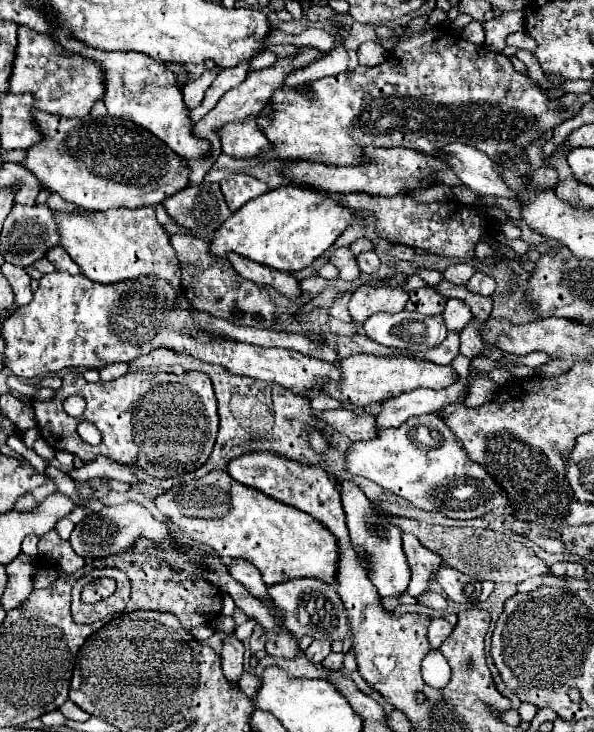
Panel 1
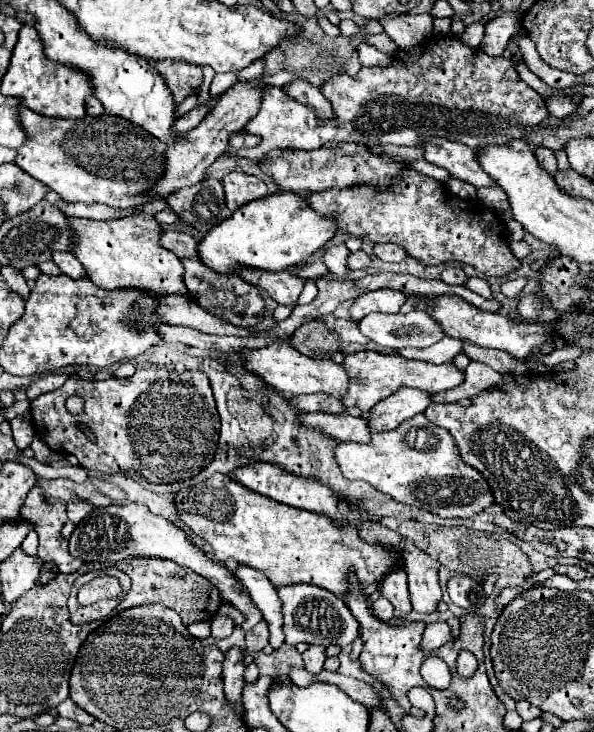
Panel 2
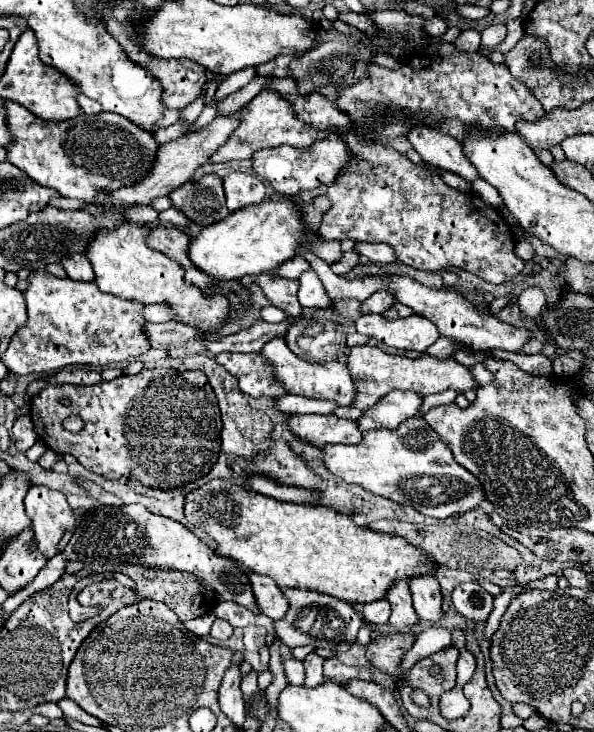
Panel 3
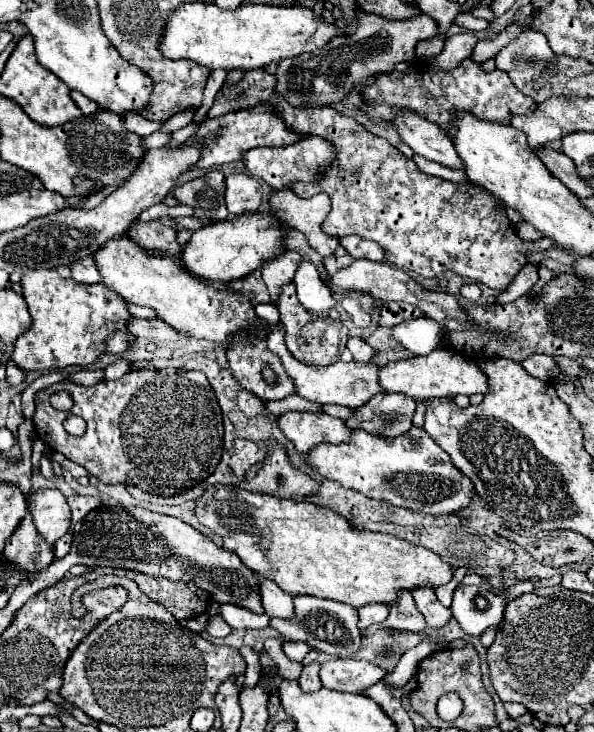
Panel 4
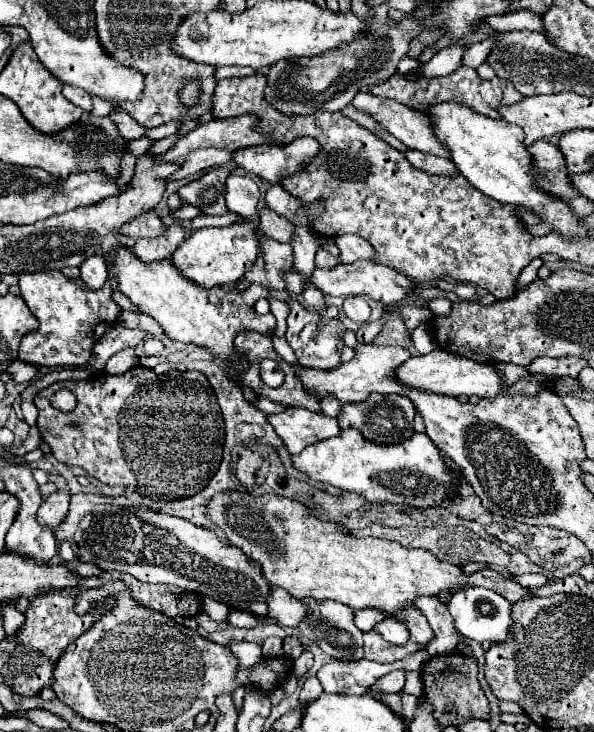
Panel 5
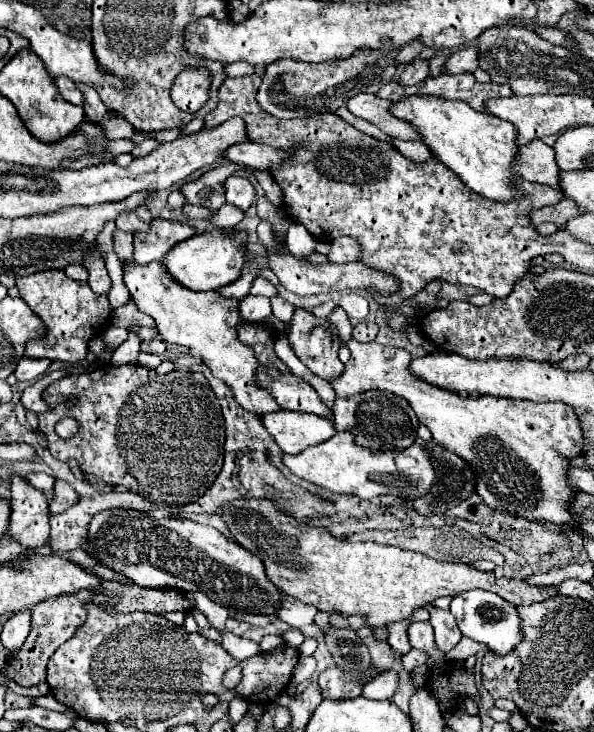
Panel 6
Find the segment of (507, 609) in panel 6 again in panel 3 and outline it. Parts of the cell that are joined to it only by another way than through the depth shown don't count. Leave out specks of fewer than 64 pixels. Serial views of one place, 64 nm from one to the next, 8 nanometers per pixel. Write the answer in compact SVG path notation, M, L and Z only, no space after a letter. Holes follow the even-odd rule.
M460 582L452 590L452 604L470 622L486 622L492 612L492 594L476 582Z

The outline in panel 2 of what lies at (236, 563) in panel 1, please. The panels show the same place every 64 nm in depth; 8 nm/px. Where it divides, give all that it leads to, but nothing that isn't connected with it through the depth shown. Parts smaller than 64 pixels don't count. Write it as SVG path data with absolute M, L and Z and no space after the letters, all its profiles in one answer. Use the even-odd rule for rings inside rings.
M240 564L234 574L250 594L252 602L260 608L264 620L270 626L270 646L280 648L284 644L284 632L282 632L282 610L280 610L280 598L276 594L276 588L268 582L264 572L250 568L246 564Z

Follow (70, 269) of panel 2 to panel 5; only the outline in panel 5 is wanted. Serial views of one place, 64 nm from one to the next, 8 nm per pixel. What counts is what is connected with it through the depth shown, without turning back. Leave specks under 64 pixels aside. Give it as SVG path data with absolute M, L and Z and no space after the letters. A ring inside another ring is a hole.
M90 256L80 264L80 280L90 288L102 288L106 284L106 264L102 256Z

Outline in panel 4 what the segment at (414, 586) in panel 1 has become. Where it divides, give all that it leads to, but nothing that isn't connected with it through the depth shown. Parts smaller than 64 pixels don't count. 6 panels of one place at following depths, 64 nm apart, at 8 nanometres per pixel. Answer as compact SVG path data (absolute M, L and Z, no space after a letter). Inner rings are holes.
M416 588L416 592L412 592L412 596L414 596L414 602L416 602L416 608L420 610L420 614L424 616L428 626L438 628L438 626L444 626L450 620L452 614L450 614L448 608L444 608L440 604L434 588Z

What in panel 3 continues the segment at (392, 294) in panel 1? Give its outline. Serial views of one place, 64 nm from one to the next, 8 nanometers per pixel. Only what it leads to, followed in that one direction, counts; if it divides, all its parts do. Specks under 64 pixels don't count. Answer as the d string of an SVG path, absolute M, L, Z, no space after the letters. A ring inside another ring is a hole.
M378 290L370 298L366 298L364 302L360 302L360 312L362 314L384 314L394 304L396 304L396 300L392 300L392 296L388 296L388 292Z

